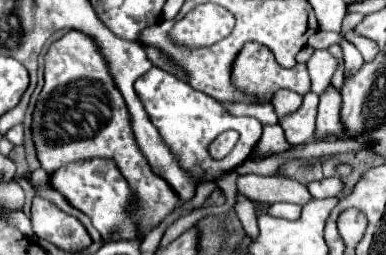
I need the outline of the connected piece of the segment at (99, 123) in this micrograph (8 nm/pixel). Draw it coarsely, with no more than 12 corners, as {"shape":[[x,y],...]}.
{"shape":[[91,36],[45,54],[31,128],[47,174],[113,158],[145,230],[177,206]]}

